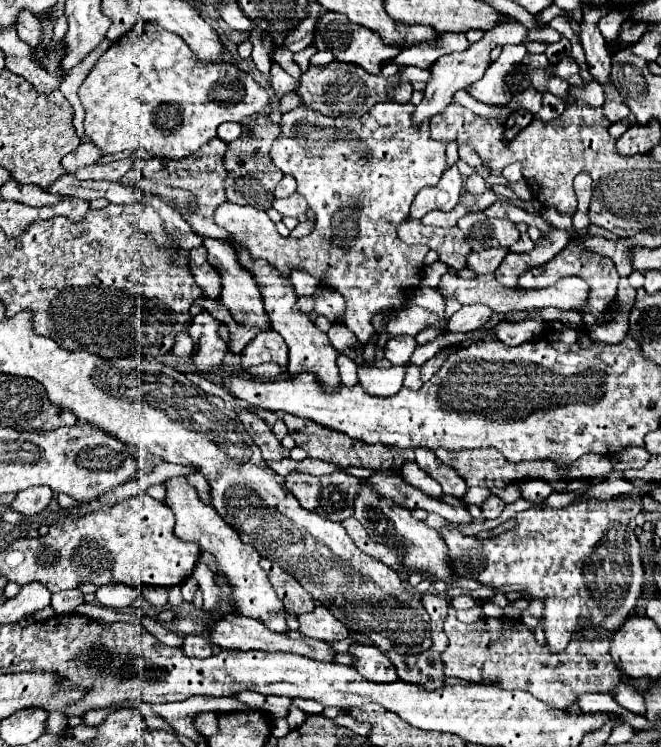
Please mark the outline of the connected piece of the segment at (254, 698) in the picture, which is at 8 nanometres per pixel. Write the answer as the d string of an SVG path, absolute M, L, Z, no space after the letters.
M243 691L237 694L235 698L252 708L260 708L265 702L265 696L252 691Z

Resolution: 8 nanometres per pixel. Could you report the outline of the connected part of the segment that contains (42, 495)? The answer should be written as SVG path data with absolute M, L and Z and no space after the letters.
M43 485L29 487L29 489L21 491L21 493L17 493L15 501L9 507L13 511L25 515L25 517L31 517L31 515L41 513L49 505L51 497L53 497L53 491L49 487L43 487Z

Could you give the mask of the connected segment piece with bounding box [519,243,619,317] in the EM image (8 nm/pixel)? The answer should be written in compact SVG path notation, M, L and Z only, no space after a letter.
M569 243L565 249L561 249L551 261L547 261L545 265L539 265L539 267L529 267L525 273L519 275L519 287L525 289L525 291L531 291L531 289L543 289L543 287L549 287L553 285L555 281L563 279L563 277L569 277L569 275L577 275L581 277L583 281L589 283L591 291L589 291L589 297L587 297L587 305L585 309L581 309L581 313L591 313L595 317L601 317L607 307L615 301L615 295L617 295L617 285L619 285L619 275L615 271L615 265L609 257L603 257L603 255L597 255L581 245L573 245Z

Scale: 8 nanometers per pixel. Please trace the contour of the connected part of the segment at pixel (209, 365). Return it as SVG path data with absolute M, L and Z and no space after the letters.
M201 309L201 313L189 325L189 335L195 343L191 359L197 367L197 373L209 373L211 369L219 367L227 353L225 341L217 335L217 327L219 323L211 317L207 309Z

